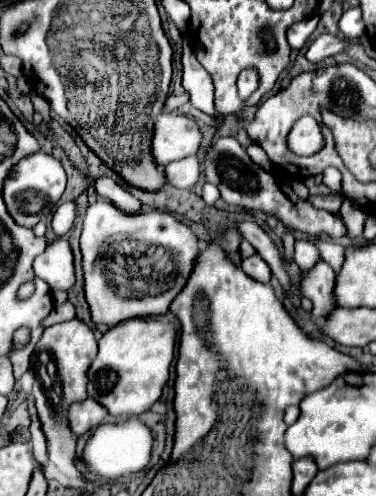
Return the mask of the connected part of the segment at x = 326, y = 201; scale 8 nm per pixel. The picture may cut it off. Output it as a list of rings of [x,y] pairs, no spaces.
[[[310,196],[308,198],[316,208],[328,210],[328,212],[336,212],[342,206],[342,200],[338,196]]]

